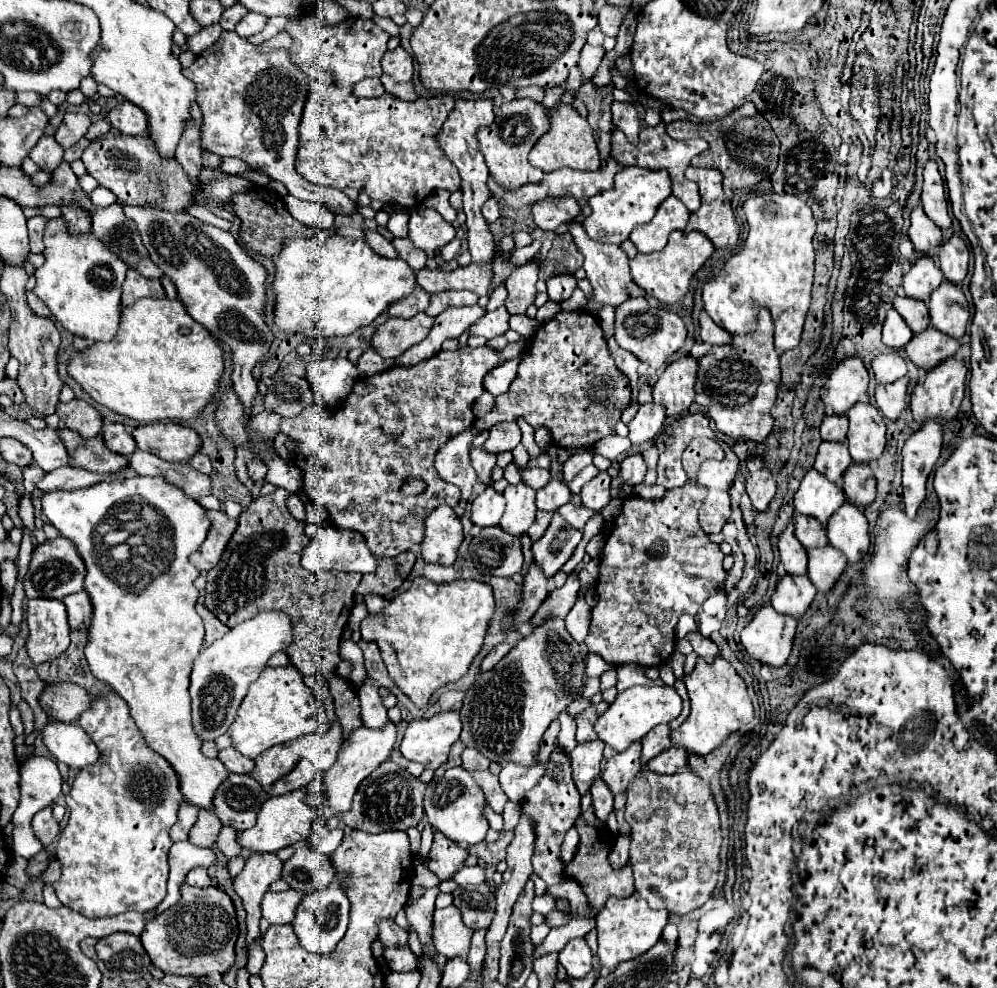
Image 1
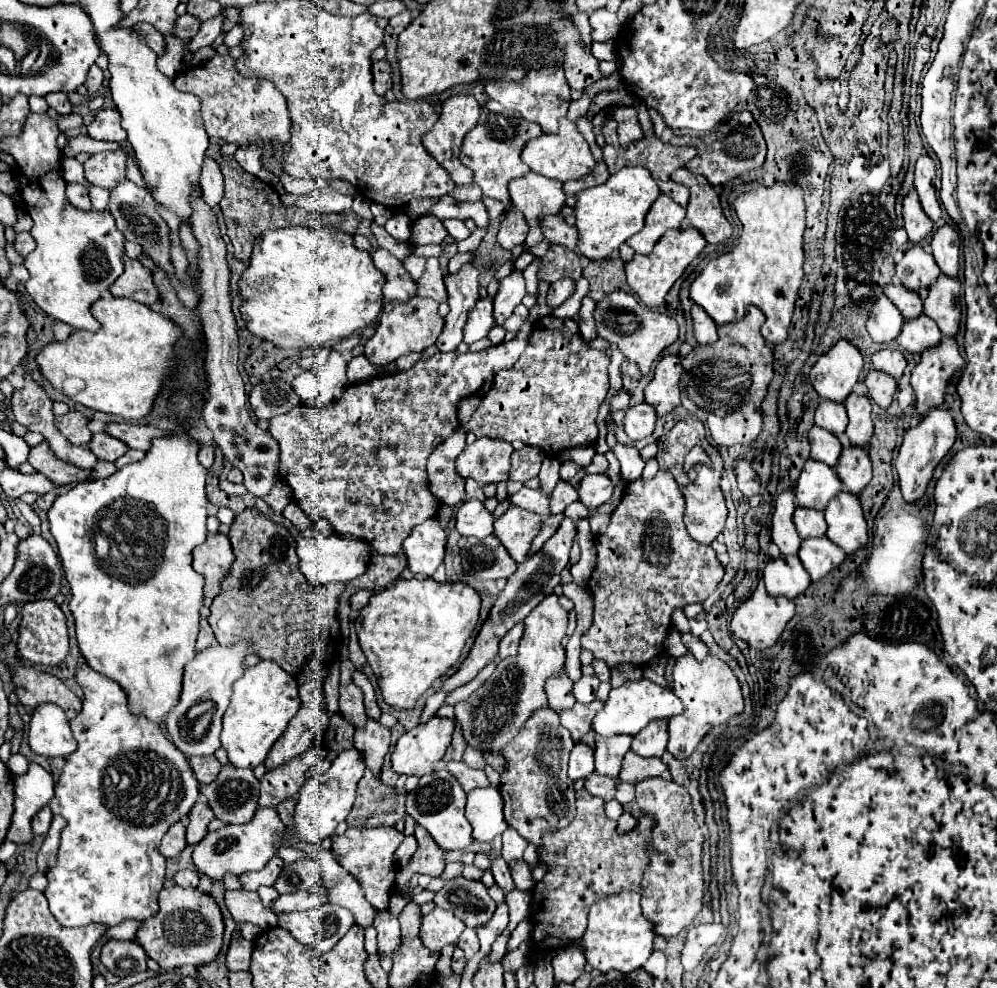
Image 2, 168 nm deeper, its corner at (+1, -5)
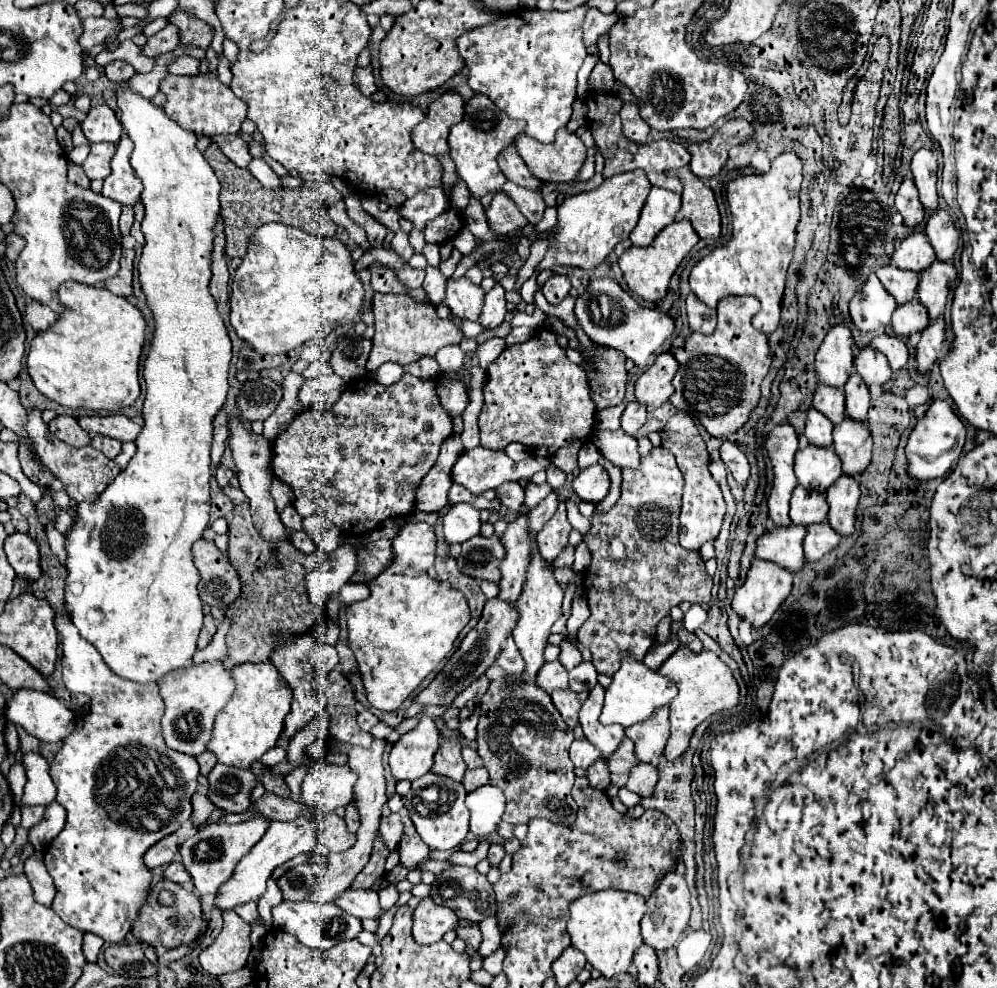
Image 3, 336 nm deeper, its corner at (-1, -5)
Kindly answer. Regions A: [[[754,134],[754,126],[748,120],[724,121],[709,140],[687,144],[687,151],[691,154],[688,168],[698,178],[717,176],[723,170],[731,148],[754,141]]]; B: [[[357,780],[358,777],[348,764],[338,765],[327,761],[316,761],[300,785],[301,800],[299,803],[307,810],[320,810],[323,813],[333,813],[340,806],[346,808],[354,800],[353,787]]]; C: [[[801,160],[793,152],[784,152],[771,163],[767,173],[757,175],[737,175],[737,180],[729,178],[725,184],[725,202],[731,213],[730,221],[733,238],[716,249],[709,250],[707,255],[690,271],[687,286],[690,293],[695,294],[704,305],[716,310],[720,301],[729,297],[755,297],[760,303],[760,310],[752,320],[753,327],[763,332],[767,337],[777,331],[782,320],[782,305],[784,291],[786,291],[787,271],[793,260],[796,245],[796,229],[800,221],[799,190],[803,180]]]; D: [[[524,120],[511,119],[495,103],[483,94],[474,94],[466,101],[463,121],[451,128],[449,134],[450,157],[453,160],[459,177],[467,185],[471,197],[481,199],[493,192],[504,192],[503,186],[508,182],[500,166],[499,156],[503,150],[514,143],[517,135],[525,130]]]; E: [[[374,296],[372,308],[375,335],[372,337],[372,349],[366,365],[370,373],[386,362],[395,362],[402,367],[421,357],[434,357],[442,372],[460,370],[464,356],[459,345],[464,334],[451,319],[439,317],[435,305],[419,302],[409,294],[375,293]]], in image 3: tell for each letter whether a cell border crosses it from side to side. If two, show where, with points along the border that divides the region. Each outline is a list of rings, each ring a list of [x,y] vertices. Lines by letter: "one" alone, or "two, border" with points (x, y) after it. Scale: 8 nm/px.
A: one
B: one
C: one
D: one
E: two, border (459, 343), (452, 342), (443, 345), (434, 356)

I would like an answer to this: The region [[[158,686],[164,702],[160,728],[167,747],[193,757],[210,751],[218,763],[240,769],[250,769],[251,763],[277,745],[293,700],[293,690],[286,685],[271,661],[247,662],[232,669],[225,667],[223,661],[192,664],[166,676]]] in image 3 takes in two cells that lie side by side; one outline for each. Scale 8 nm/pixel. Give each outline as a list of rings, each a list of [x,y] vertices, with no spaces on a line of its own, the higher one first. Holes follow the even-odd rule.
[[[223,661],[192,664],[166,676],[158,686],[164,702],[160,728],[167,747],[193,757],[208,752],[208,742],[214,735],[215,717],[235,693],[232,669],[225,667]]]
[[[271,661],[249,663],[232,668],[236,682],[235,693],[215,717],[214,735],[208,742],[208,751],[215,754],[218,763],[240,769],[250,769],[251,763],[277,745],[284,729],[285,717],[291,711],[293,690],[283,681]]]

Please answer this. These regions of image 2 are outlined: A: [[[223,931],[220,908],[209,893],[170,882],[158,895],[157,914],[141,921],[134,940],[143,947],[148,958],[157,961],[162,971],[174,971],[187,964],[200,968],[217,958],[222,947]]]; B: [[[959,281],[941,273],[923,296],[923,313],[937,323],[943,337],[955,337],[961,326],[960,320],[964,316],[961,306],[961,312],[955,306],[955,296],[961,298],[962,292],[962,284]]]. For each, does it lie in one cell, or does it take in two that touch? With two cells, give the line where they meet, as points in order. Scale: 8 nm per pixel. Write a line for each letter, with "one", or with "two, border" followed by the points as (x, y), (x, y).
A: one
B: one

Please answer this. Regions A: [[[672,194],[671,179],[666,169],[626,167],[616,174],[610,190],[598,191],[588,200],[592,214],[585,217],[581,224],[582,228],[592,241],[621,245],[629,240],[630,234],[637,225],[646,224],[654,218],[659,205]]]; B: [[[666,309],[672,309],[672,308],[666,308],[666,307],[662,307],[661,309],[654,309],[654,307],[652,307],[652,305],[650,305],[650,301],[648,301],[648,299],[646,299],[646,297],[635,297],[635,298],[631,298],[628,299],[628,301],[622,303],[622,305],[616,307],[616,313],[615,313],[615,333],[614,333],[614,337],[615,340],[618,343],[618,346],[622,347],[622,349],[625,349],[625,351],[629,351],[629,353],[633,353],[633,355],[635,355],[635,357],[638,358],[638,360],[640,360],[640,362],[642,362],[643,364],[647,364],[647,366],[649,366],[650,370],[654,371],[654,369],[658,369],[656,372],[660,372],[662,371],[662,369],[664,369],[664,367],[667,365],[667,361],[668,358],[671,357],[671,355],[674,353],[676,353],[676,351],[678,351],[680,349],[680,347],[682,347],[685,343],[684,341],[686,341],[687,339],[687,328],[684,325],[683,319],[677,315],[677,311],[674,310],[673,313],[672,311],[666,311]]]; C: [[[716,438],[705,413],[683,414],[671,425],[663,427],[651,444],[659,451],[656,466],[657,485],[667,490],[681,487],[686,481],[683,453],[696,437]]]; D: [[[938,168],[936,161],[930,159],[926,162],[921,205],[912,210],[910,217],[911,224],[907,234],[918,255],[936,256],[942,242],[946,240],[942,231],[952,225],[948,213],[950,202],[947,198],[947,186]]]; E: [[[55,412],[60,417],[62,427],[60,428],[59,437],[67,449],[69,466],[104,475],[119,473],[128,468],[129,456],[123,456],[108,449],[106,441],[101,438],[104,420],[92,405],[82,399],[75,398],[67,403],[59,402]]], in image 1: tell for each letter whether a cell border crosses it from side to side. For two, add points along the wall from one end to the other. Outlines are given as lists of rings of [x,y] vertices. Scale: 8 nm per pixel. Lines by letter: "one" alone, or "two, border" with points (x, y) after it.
A: one
B: one
C: one
D: two, border (920, 206), (925, 214), (943, 229)
E: two, border (62, 427), (70, 428), (84, 437), (100, 434)

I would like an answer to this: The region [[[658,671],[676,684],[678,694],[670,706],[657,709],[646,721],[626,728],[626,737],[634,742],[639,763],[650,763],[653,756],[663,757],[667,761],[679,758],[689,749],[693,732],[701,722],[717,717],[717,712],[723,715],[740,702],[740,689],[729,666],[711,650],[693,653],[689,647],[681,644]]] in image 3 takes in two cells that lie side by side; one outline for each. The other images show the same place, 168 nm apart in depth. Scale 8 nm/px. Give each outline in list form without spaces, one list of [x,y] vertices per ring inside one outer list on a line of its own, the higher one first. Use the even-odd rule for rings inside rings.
[[[679,645],[659,668],[659,674],[670,678],[678,689],[677,697],[670,705],[670,729],[671,736],[665,746],[663,758],[672,761],[683,755],[689,749],[695,728],[708,718],[723,715],[729,709],[736,708],[740,702],[740,689],[733,677],[729,666],[721,661],[719,656],[711,650],[701,650],[699,653],[685,646]]]
[[[670,706],[655,710],[646,721],[626,728],[626,737],[634,742],[639,763],[650,763],[653,756],[663,757],[671,736]]]

